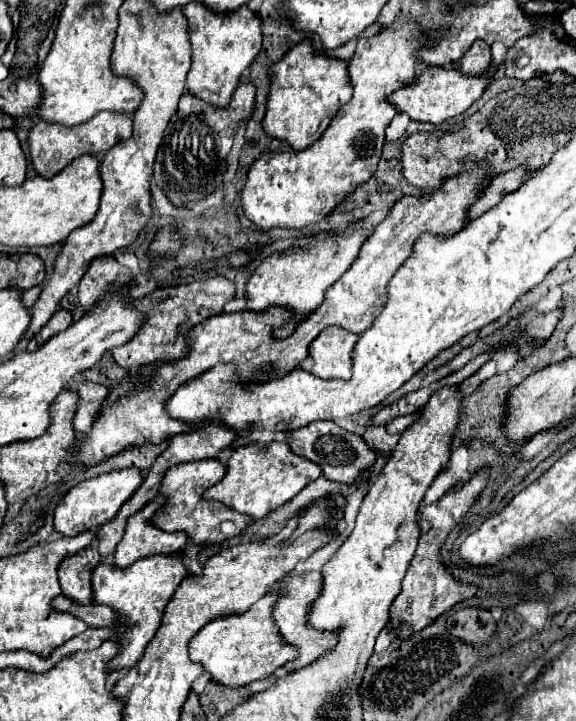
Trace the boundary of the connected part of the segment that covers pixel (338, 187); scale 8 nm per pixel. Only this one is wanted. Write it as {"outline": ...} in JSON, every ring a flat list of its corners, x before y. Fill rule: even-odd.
{"outline":[[400,18,390,28,380,30,372,38,358,38,358,50,348,62,348,78,352,84,352,100,342,106,342,110,334,116,326,132,320,140,316,140,312,146,308,146,302,152,294,152,288,144,280,144,272,152,264,152,252,166,250,174,246,178,246,184,240,192,240,208,242,214,250,220,250,224,258,230,272,230,272,228,294,228,302,230,312,222,324,220,334,208,350,196,360,184,368,182,370,176,376,172,376,166,382,156,384,146,384,130,396,116,394,106,388,104,388,96,396,92,398,88,410,84,416,80,416,54,420,46,424,44,424,36,420,32,420,26,412,20]]}

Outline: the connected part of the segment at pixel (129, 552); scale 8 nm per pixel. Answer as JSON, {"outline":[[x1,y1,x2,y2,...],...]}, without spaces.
{"outline":[[154,498,148,506,144,506,138,514,128,518,126,534,116,546,114,566,126,568,140,558,154,554,180,554,188,542,184,532,164,532,148,524,152,514,162,506,162,498]]}

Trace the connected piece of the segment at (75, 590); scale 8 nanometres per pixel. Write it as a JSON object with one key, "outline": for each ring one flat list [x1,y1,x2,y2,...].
{"outline":[[88,546,86,550,66,556,58,566,60,576,60,588,66,598,72,598,80,604,92,602,92,570,100,562,100,554,96,546]]}

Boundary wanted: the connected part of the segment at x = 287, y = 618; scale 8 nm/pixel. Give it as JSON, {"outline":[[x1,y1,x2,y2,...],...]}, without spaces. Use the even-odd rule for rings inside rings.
{"outline":[[302,572,298,576,286,576,282,578,282,582,278,582,278,586,274,586,272,592,278,594,278,600,274,604,274,622,280,630,280,636,286,644,298,648,298,658,294,658,292,662,288,662,284,668,288,672,292,670,300,670,304,666,308,666,310,662,314,662,316,658,320,658,322,654,326,654,330,650,330,646,336,644,336,636,332,632,318,632,314,630,312,626,306,626,308,624,308,610,310,610,310,604,318,598,320,594,320,588,322,588,322,576,320,572]]}

